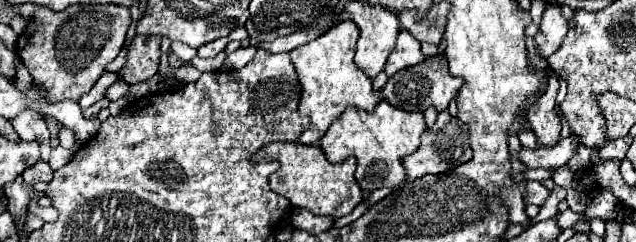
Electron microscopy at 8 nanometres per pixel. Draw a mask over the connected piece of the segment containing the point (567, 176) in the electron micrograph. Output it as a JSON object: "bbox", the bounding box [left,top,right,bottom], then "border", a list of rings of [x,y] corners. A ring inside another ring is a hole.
{"bbox":[551,165,575,187],"border":[[[567,165],[555,168],[552,174],[551,179],[558,186],[562,187],[571,187],[571,184],[575,178],[575,175],[570,171]],[[560,172],[560,173],[557,173]]]}

